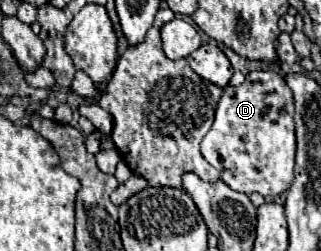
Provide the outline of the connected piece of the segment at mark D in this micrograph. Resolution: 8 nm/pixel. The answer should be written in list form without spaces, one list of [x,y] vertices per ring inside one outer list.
[[[254,70],[246,76],[244,84],[234,88],[226,86],[216,108],[216,118],[210,132],[202,140],[202,156],[222,174],[222,180],[236,192],[260,192],[264,198],[274,198],[286,192],[294,180],[294,100],[292,90],[284,82],[282,74],[274,70]]]

